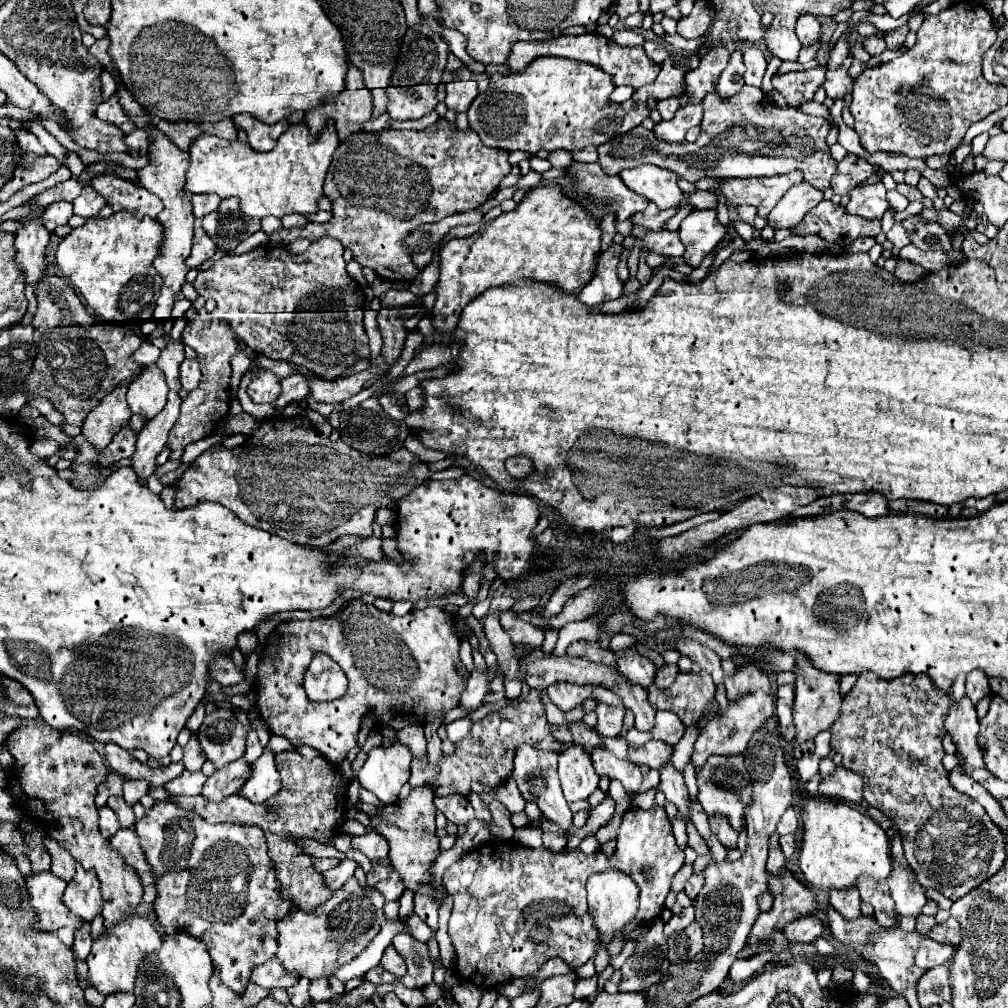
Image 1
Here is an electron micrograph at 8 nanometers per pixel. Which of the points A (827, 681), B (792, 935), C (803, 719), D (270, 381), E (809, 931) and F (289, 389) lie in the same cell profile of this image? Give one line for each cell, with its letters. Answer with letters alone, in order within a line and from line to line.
A C
B E
D
F

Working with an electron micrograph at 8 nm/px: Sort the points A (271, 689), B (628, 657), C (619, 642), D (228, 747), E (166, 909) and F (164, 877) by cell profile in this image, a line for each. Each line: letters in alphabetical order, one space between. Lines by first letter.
A
B
C
D
E F

